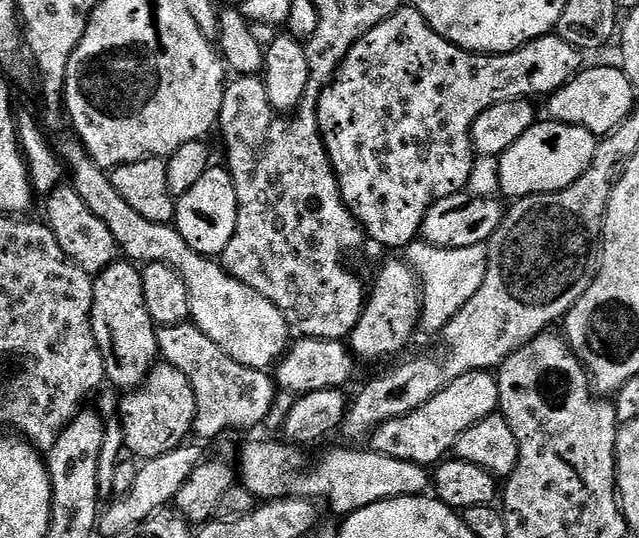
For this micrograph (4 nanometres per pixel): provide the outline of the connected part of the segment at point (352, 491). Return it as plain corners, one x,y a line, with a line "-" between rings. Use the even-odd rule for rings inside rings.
283,439
251,441
243,458
237,461
237,473
241,484
257,499
278,501
285,497
306,497
319,503
328,501
332,511
340,515
355,513
394,497
418,497
432,488
432,474
417,463
393,459
363,447
338,448
321,454
312,465
307,465
307,457
298,444

